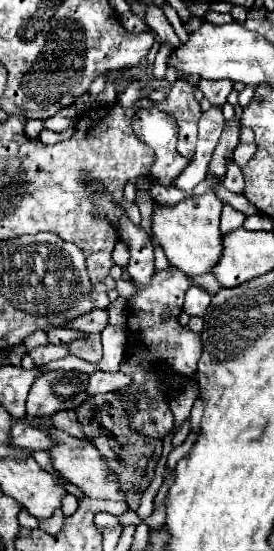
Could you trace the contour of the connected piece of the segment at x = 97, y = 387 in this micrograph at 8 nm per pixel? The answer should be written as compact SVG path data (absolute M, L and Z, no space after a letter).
M94 372L94 374L90 374L86 390L90 390L90 396L106 394L106 392L120 390L122 386L128 386L130 382L132 380L122 372L114 372L114 374L110 374L110 372Z

